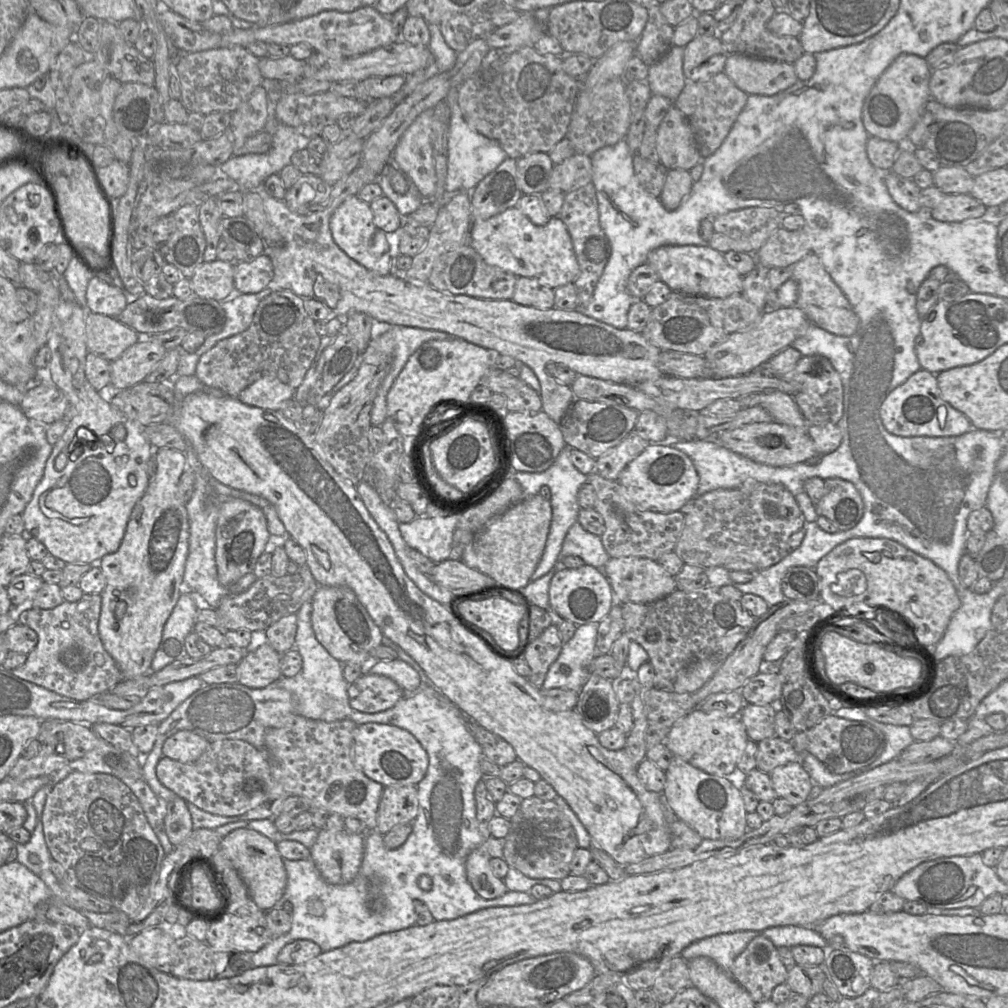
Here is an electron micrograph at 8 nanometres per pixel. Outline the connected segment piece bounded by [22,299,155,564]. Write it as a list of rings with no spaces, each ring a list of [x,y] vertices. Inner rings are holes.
[[[63,299],[53,313],[52,326],[46,342],[51,352],[49,379],[65,394],[69,404],[76,409],[76,415],[67,422],[65,432],[53,445],[45,464],[43,477],[22,513],[25,535],[39,540],[52,556],[63,560],[66,564],[97,564],[105,555],[118,550],[132,510],[148,487],[148,462],[155,451],[145,437],[145,426],[130,419],[104,400],[87,380],[86,314],[85,309],[77,302]],[[81,427],[94,433],[96,440],[87,442],[77,437],[77,430]]]

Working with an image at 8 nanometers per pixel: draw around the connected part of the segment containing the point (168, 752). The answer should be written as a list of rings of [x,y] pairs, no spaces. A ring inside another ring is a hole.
[[[189,730],[169,737],[162,746],[162,756],[182,763],[196,761],[212,742]]]

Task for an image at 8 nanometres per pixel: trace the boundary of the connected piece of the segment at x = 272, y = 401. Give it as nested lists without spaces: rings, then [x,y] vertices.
[[[266,376],[242,390],[238,400],[264,409],[281,409],[281,402],[294,397],[296,389],[273,376]]]

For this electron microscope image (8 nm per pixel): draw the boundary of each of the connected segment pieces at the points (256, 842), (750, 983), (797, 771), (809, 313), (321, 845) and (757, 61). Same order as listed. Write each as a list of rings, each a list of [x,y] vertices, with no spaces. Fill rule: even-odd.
[[[237,829],[222,838],[218,851],[232,863],[254,903],[262,911],[271,910],[283,896],[287,885],[284,859],[279,854],[276,843],[255,830]]]
[[[759,935],[735,958],[731,975],[758,1004],[769,1000],[773,989],[786,982],[788,968],[783,964],[777,947]]]
[[[800,762],[778,766],[769,774],[778,798],[787,800],[793,807],[807,800],[815,787],[808,772]]]
[[[809,253],[790,267],[792,267],[791,279],[798,285],[798,297],[795,307],[801,309],[812,324],[834,335],[849,337],[855,334],[859,326],[859,318],[818,256]]]
[[[321,829],[310,848],[310,858],[327,883],[344,885],[358,875],[364,845],[365,835]]]
[[[739,53],[729,54],[723,72],[748,95],[775,95],[799,80],[792,63]]]

